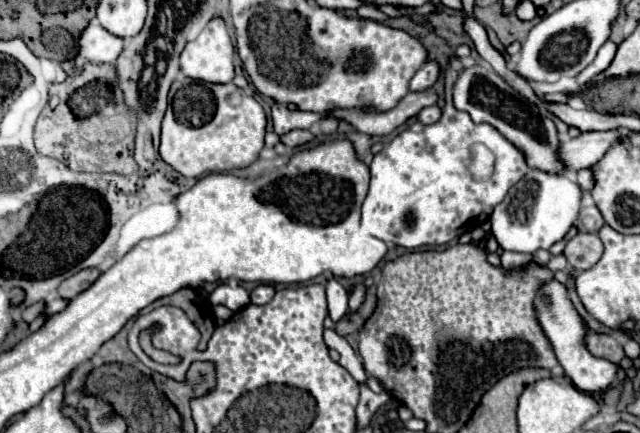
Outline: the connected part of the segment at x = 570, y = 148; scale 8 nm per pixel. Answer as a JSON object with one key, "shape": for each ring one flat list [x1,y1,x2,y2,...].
{"shape":[[618,129,586,131,576,139,562,141,558,155,560,155,560,159,564,159,564,163,568,165,570,171,580,171,580,169,596,165,596,161,600,161,600,157,604,157,604,153,616,141,620,141,620,137,624,137,624,133]]}

